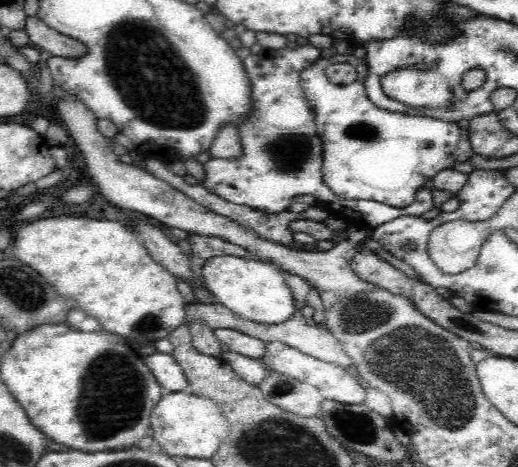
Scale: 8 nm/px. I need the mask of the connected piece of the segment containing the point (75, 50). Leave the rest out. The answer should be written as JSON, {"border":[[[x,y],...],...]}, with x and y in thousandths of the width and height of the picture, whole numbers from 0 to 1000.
{"border":[[[52,34],[46,62],[54,73],[58,96],[93,109],[97,118],[127,124],[158,124],[170,113],[166,94],[151,90],[129,75],[93,58],[77,39]]]}

